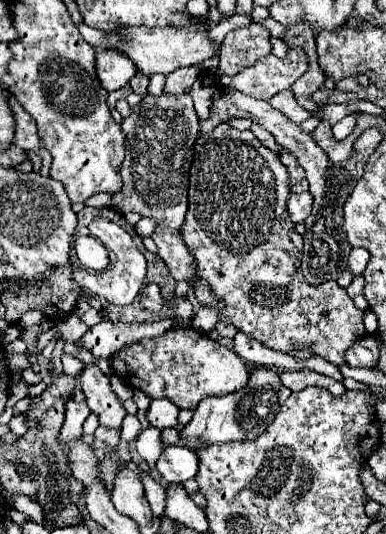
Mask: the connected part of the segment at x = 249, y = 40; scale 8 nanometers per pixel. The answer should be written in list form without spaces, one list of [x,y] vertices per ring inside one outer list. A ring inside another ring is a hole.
[[[250,23],[230,31],[220,47],[220,73],[236,75],[240,69],[250,67],[260,57],[272,53],[270,33],[264,25]]]

